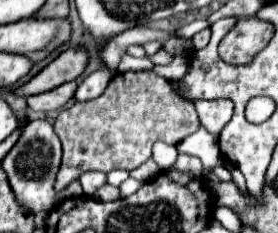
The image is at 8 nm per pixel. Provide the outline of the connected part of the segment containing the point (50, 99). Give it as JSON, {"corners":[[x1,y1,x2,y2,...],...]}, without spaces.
{"corners":[[76,81,72,83,64,83,52,91,46,91,42,95,32,95,28,97,28,107,32,111,42,111,42,113,54,113,58,109,62,109,72,97,74,97,74,91,76,91]]}

